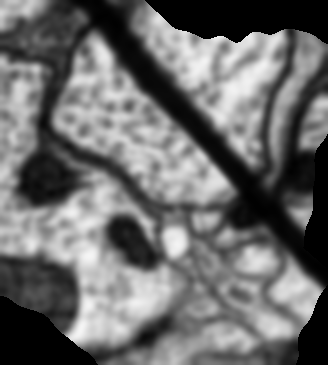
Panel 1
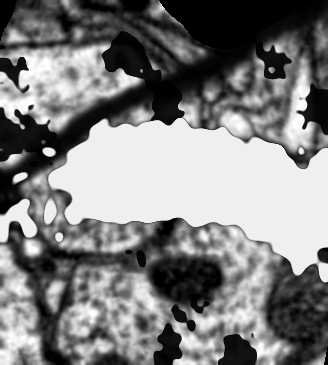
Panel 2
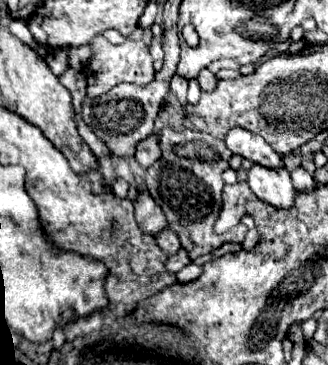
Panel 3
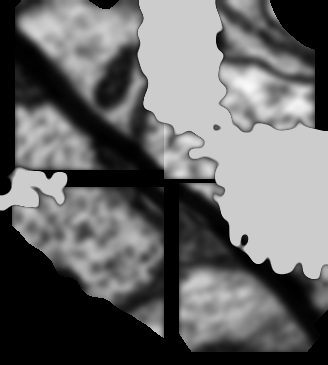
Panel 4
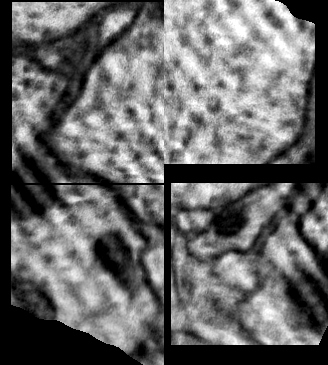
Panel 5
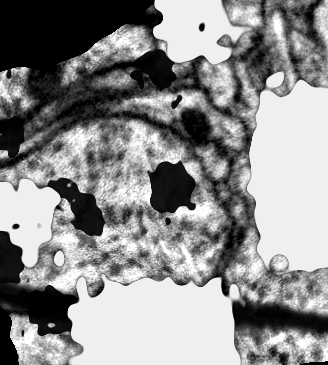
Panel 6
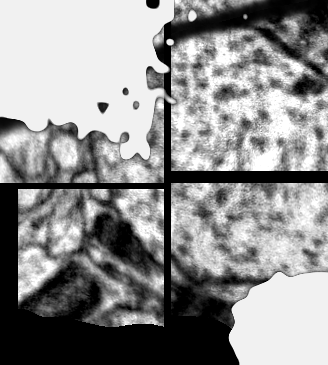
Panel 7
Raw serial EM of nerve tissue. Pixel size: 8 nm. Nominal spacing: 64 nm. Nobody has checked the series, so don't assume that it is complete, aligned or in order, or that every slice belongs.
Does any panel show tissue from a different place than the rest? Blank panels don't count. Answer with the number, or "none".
3

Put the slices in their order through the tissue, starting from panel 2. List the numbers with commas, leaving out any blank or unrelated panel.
2, 6, 5, 4, 1, 7

